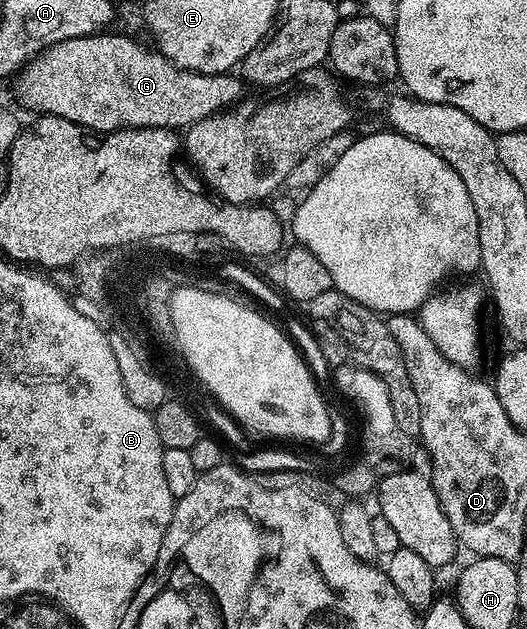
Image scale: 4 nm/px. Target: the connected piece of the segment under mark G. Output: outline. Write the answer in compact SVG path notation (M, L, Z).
M114 31L61 41L33 57L18 87L23 103L35 114L63 117L95 135L105 135L117 129L185 131L241 99L243 82L237 76L184 70L157 48L110 32Z

